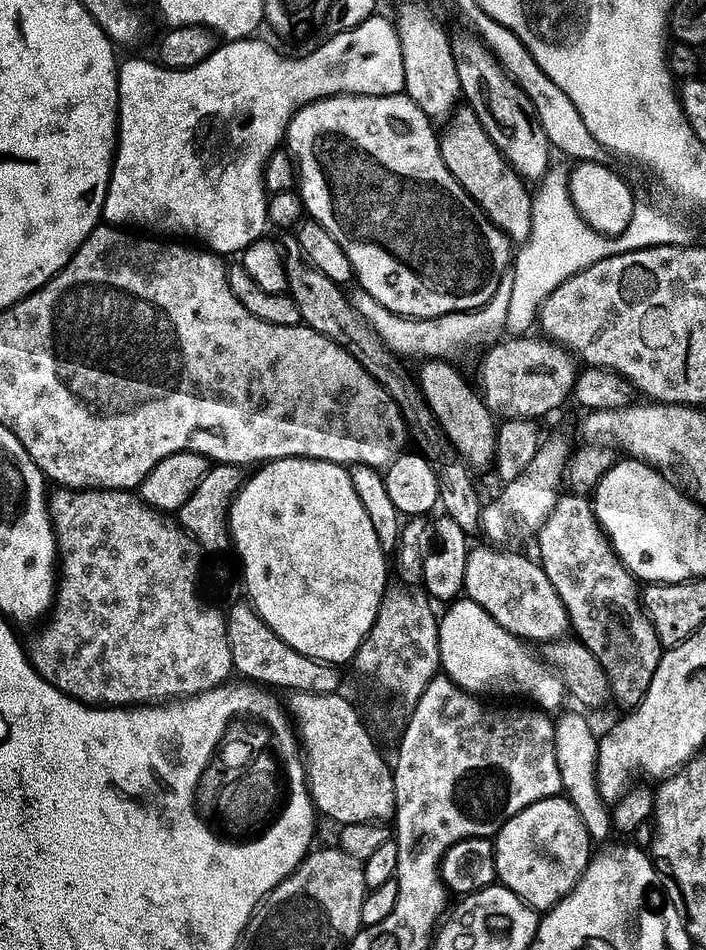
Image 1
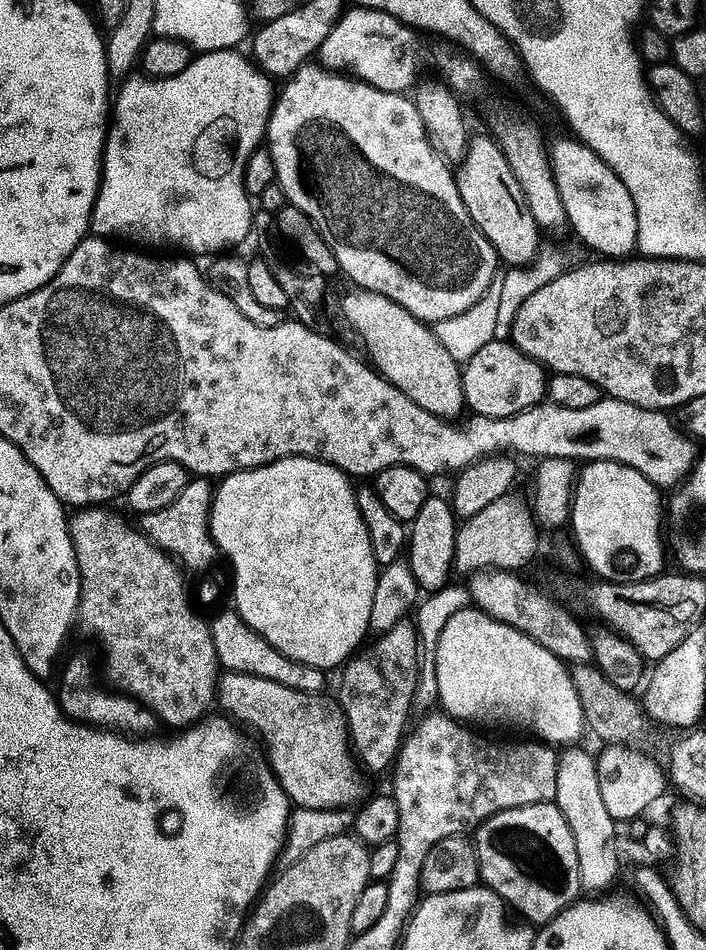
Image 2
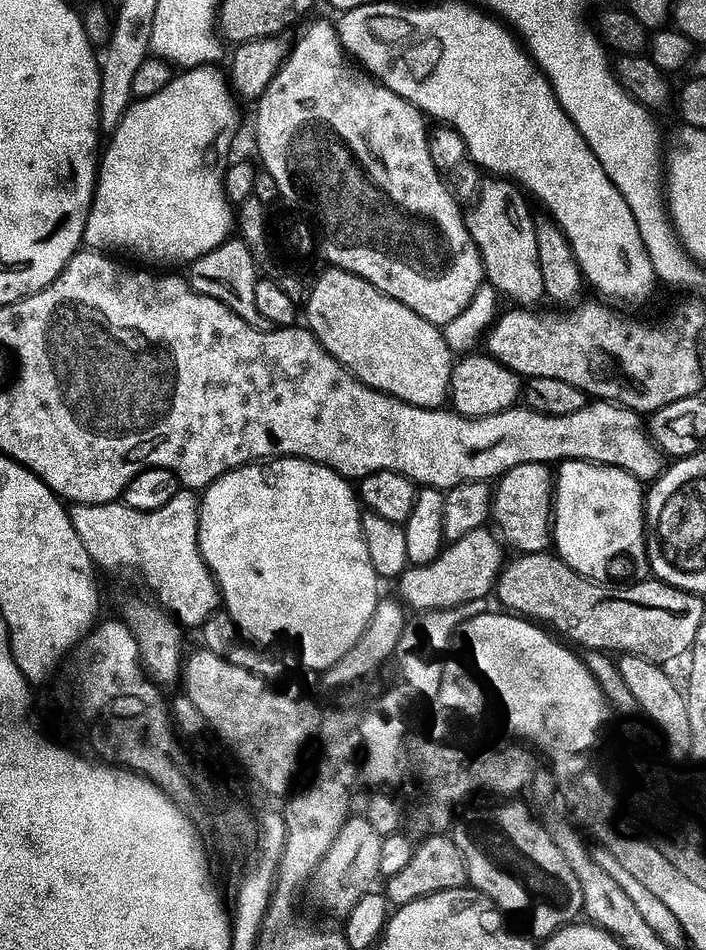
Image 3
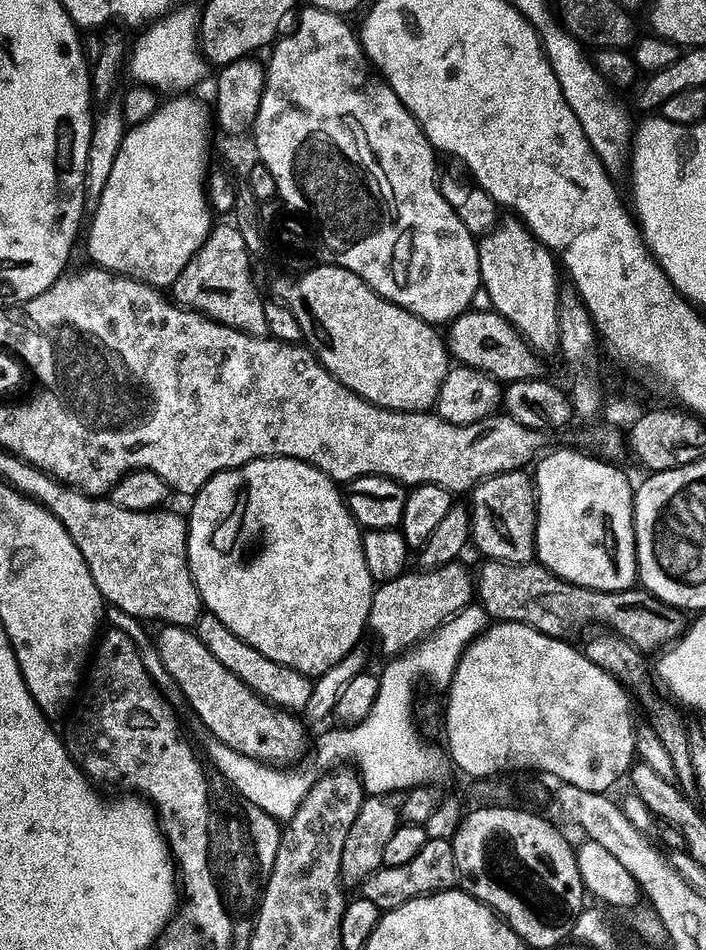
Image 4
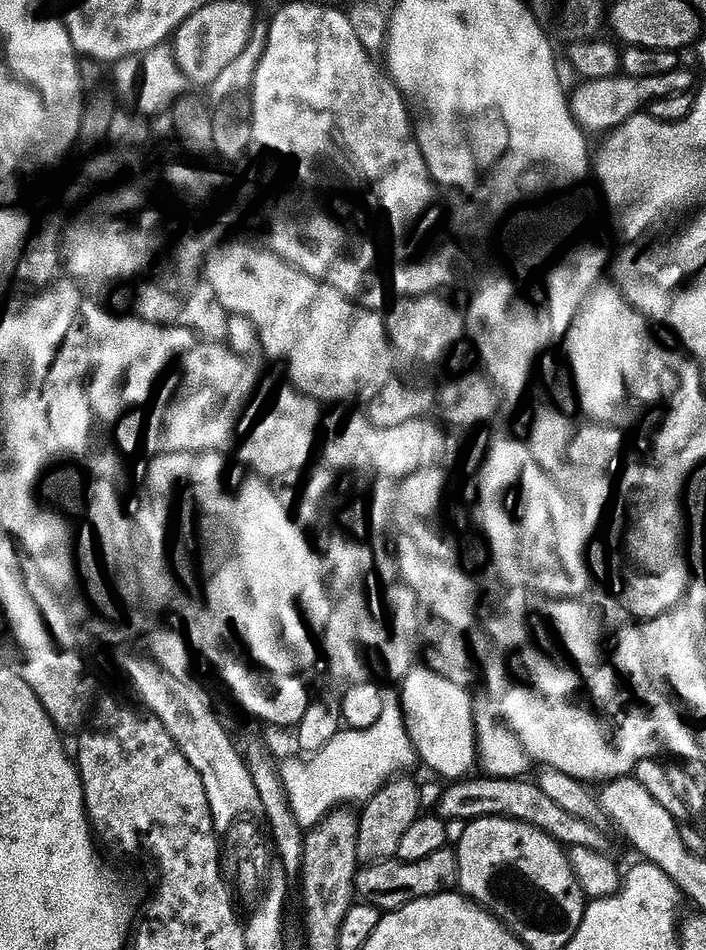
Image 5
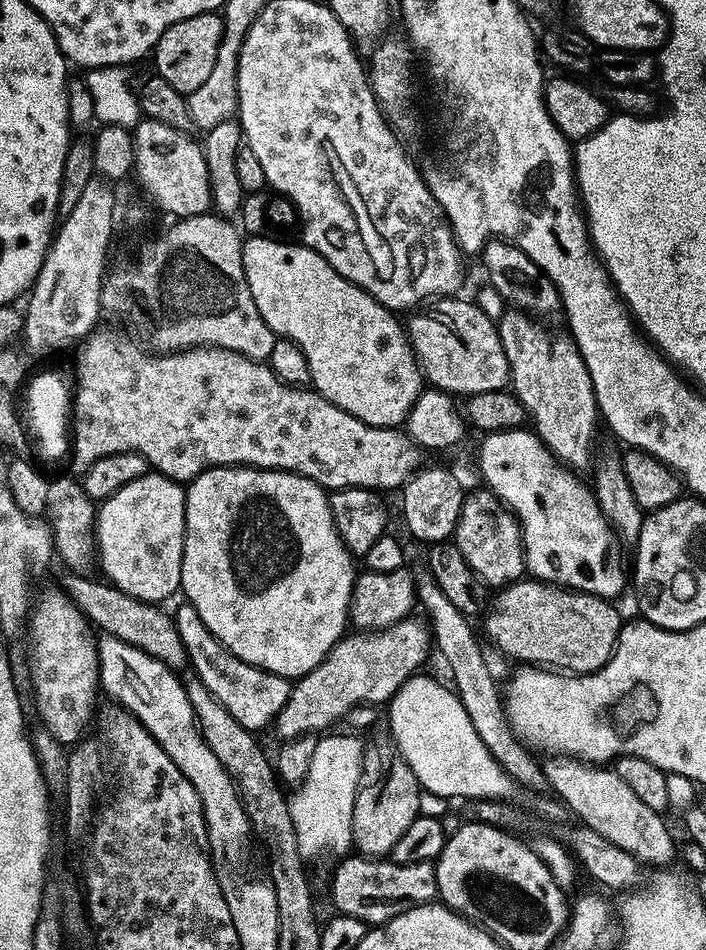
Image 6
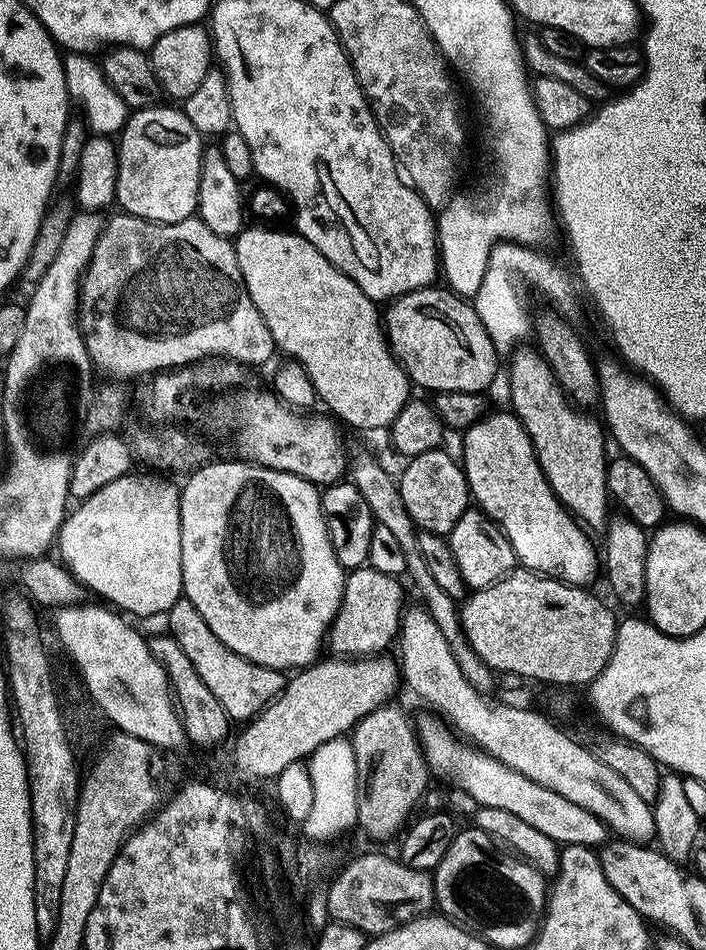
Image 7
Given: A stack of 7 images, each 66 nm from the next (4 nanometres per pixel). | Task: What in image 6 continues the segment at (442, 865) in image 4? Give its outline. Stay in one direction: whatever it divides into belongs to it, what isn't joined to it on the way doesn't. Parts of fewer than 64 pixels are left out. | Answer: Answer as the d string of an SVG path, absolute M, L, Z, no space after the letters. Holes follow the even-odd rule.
M359 854L345 859L336 877L332 880L332 904L341 916L358 918L369 926L383 926L389 919L400 915L402 910L413 906L433 903L439 897L438 874L436 864L397 864L388 858L369 858Z

